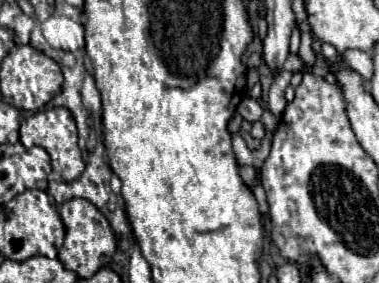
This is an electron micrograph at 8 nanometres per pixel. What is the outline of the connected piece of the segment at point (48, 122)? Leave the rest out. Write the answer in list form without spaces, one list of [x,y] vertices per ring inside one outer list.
[[[53,107],[53,109],[45,109],[45,111],[39,111],[39,113],[31,115],[21,125],[21,143],[25,147],[31,147],[31,145],[43,147],[49,153],[49,157],[51,157],[53,171],[59,173],[59,177],[63,181],[77,179],[83,173],[83,169],[85,169],[85,163],[83,163],[83,157],[81,157],[81,149],[77,145],[77,125],[75,125],[73,115],[65,107]]]

